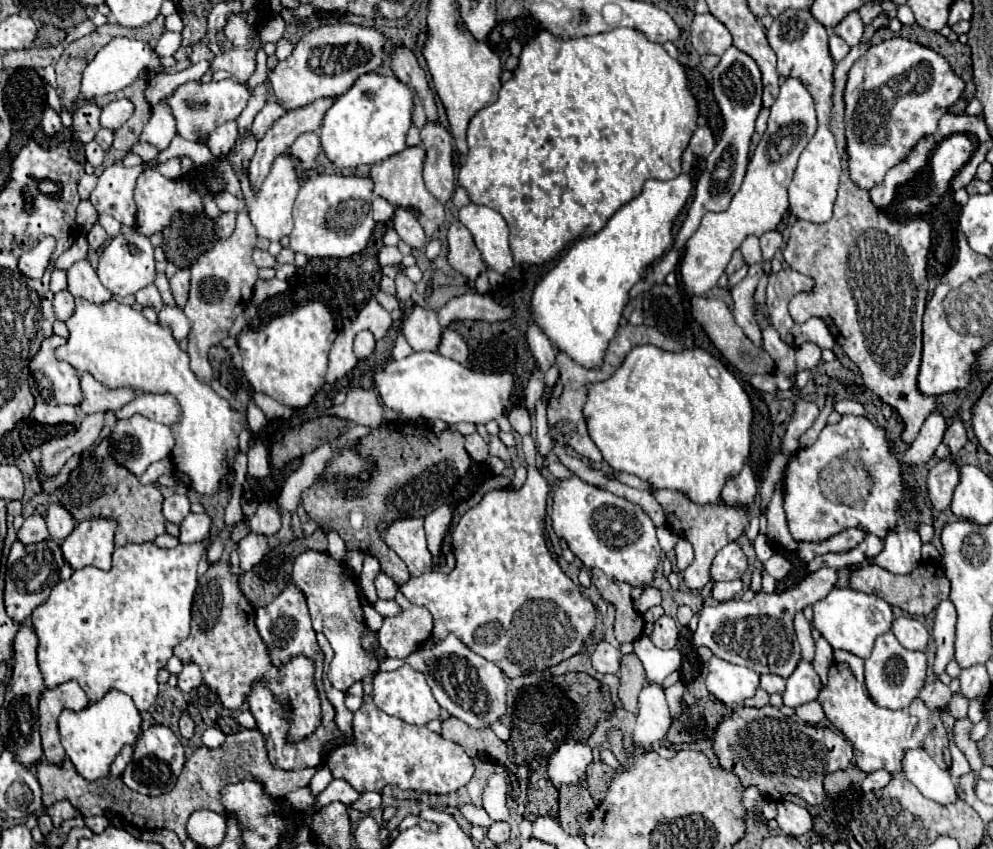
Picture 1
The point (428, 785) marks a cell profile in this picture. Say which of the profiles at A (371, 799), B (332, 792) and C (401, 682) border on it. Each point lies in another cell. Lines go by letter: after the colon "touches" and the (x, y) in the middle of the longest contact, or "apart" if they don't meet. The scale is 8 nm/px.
A: touches (371, 790)
B: touches (349, 783)
C: touches (388, 713)

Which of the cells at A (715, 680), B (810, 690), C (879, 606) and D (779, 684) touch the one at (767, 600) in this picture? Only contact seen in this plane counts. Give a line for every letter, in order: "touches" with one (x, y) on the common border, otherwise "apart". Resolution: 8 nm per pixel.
A: touches (736, 664)
B: touches (794, 669)
C: touches (823, 598)
D: touches (773, 673)

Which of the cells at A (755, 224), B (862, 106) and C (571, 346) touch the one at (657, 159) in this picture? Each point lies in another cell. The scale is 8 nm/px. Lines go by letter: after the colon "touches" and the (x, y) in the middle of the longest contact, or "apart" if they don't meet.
A: apart
B: apart
C: touches (627, 202)

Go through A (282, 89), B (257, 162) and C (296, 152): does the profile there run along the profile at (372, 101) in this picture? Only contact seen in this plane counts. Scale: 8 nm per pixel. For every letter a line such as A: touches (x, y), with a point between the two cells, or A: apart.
A: touches (353, 82)
B: touches (324, 115)
C: touches (319, 141)

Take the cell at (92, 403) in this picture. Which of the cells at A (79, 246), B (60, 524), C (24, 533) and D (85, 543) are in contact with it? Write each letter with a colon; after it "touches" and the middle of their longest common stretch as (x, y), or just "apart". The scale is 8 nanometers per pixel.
A: apart
B: apart
C: apart
D: apart

